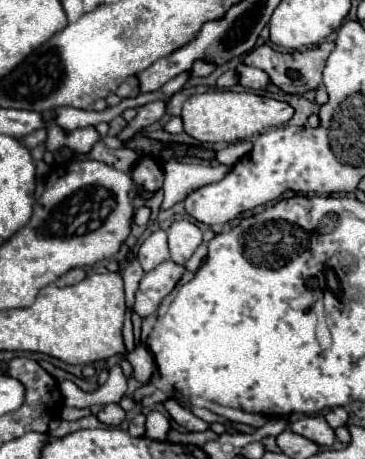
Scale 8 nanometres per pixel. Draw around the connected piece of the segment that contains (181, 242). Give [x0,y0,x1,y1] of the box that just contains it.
[168,221,202,265]

